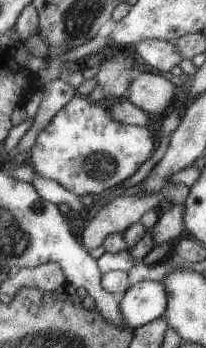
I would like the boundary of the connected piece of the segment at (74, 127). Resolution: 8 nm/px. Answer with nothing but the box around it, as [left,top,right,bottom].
[27,94,155,197]

